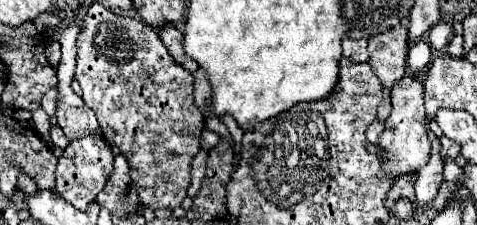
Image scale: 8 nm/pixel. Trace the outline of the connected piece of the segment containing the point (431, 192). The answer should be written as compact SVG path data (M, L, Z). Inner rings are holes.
M429 129L427 131L429 139L431 139L431 161L419 169L419 177L415 183L415 193L417 193L417 205L423 207L427 201L431 201L431 197L435 197L441 181L443 181L443 159L439 155L441 143L439 137Z

